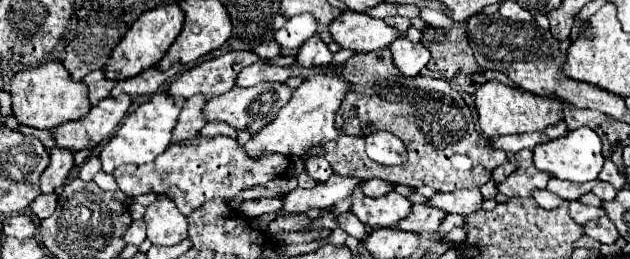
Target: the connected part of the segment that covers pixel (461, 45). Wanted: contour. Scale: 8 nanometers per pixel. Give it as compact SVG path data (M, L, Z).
M452 26L452 28L428 28L426 32L422 32L422 44L430 50L432 58L428 62L428 70L438 72L440 76L454 80L464 92L474 94L484 82L496 79L508 86L518 87L504 73L493 70L482 70L473 56L473 50L468 44L468 36L466 30L460 26Z

